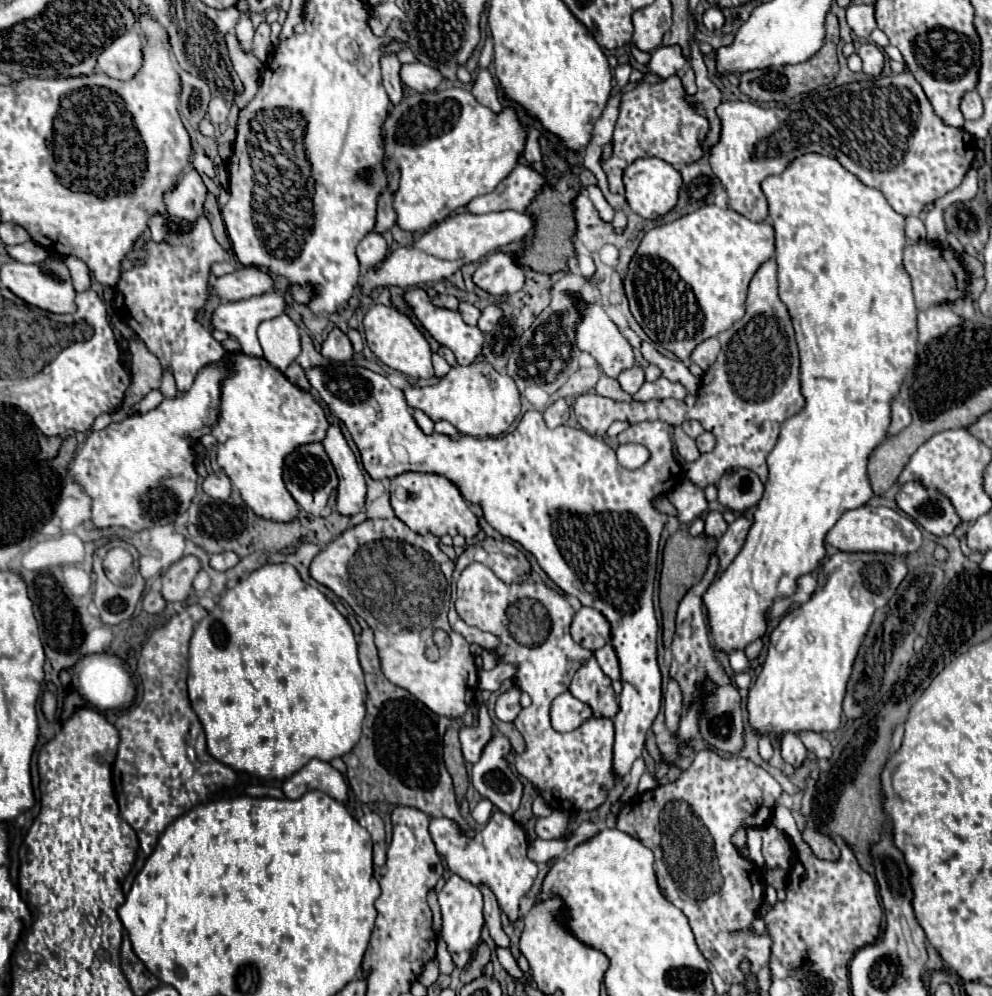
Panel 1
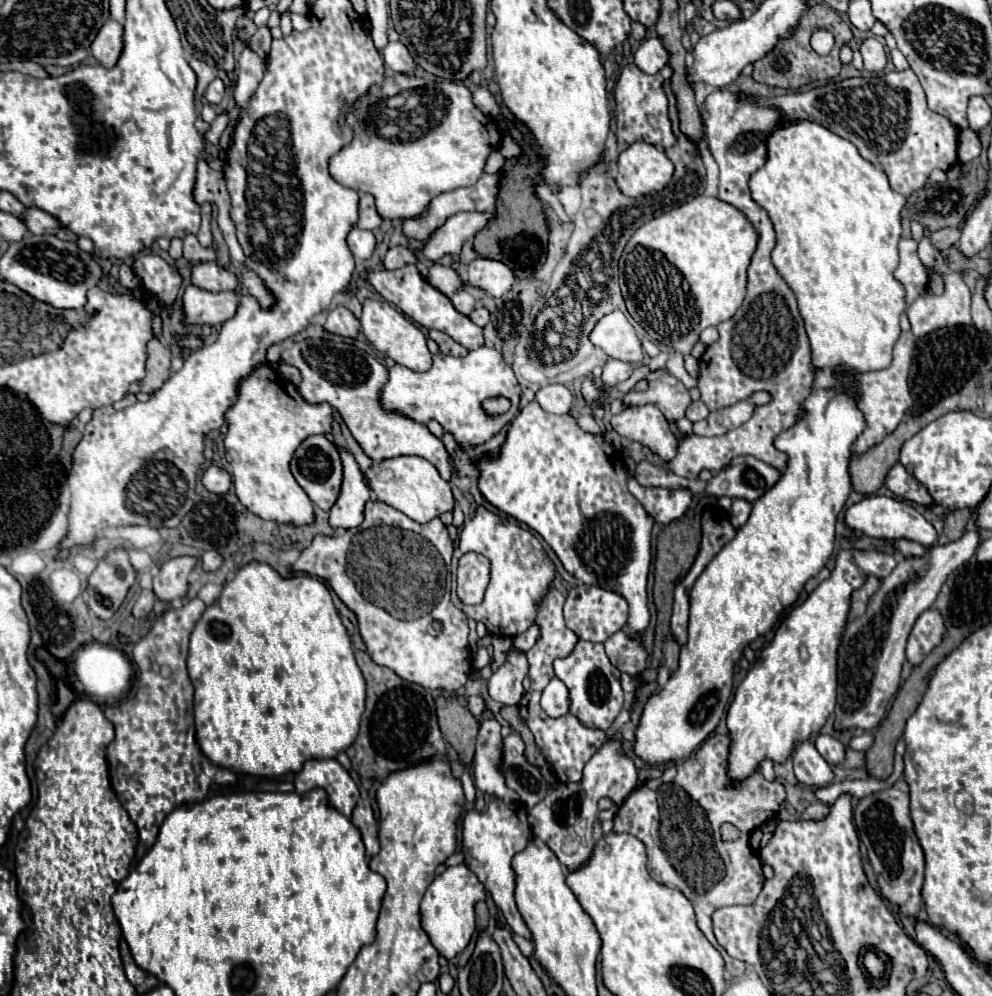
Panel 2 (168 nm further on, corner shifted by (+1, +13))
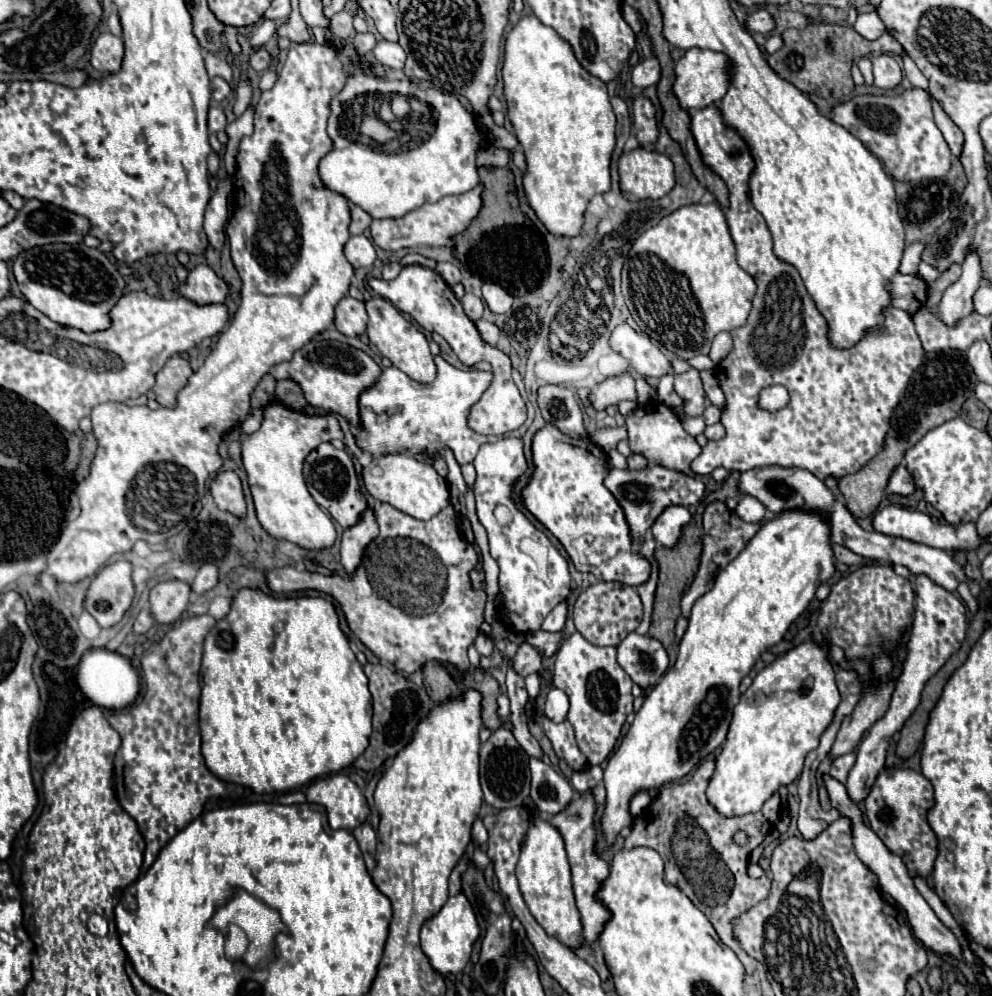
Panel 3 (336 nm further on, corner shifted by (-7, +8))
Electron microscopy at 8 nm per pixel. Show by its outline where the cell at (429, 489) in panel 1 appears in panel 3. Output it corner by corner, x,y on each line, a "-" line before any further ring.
385,454
383,458
373,458
363,468
363,482
369,494
381,502
391,504
393,508
417,518
417,520
429,520
441,508
449,506
451,494
447,488
447,482
443,476
435,472
435,468
427,462
417,460
409,454

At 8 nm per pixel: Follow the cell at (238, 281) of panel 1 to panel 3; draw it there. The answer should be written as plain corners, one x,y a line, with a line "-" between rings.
199,264
189,272
187,284
179,286
179,294
197,304
213,304
225,302
229,286
213,272
213,268
209,268
207,264

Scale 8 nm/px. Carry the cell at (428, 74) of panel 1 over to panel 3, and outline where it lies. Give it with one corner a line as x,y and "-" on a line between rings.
381,40
373,48
373,54
383,66
389,66
389,68
393,68
397,72
403,72
403,68
405,68
405,50
399,44

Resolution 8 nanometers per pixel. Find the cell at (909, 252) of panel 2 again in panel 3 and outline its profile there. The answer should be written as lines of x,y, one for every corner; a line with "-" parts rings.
895,274
889,292
893,294
893,306
909,314
915,314
927,302
927,284
917,274

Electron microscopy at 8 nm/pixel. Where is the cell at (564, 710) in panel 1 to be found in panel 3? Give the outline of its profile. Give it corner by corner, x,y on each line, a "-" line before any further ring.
551,688
545,698
545,714
553,722
563,722
569,712
569,698
559,688

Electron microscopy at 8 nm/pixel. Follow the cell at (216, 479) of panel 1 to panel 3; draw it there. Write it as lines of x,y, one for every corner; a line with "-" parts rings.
231,470
217,472
209,490
211,490
215,504
221,510
227,510
237,516
245,516
245,496
243,496
241,480
235,472
231,472

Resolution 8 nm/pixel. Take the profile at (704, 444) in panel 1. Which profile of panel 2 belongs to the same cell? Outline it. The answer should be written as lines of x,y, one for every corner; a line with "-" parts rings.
755,391
747,401
739,401
733,407
709,413
709,417
705,417
703,421
693,423
693,433
695,435
705,435
705,437
713,437
713,435
723,435
729,429
739,427
741,423
745,423
755,407
769,403
773,397
769,391

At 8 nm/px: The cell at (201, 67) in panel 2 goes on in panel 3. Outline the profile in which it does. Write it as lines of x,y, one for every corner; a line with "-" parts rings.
207,54
207,56
205,56
205,68
207,68
209,78
213,78
213,76
221,76
223,80
231,82
231,68
229,68
229,64
227,64
225,60
221,60
219,56
215,56
215,54

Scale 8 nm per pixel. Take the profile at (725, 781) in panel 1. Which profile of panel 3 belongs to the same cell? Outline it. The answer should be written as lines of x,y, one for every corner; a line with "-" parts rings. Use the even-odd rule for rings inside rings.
703,760
701,766
685,780
665,784
659,796
649,804
649,808
635,820
631,826
631,834
625,838
625,848
649,846
661,854
665,862
665,882
677,886
681,892
689,896
689,900
709,918
719,940
729,946
737,958
745,966
745,974
753,974
757,970
757,960
747,956
741,946
733,940
731,920
741,912
753,908
761,902
771,888
771,880
765,876
763,880
755,880
747,874
749,852
757,848
763,838
777,826
781,816
781,798
775,792
763,806
763,810
725,818
721,816
707,800
705,790
713,776
715,760
-
737,830
745,830
749,836
747,846
737,846
733,842
733,834

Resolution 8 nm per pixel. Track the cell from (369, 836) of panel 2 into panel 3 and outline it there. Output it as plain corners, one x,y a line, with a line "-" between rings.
365,822
365,824
357,826
357,828
353,830
353,836
355,836
357,842
359,842
359,848
361,848
361,852
363,852
367,870
373,872
373,868
375,868
375,844
377,844
377,838
375,838
375,832
373,832
371,824

